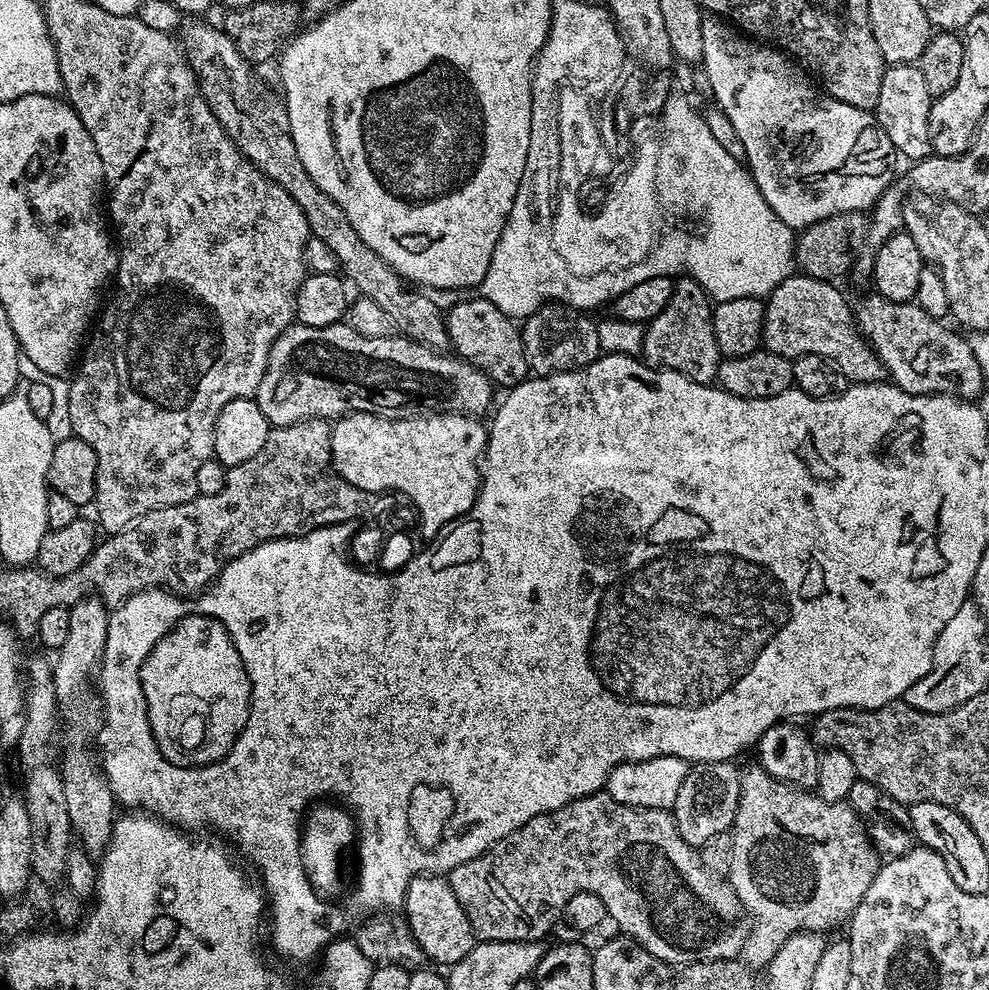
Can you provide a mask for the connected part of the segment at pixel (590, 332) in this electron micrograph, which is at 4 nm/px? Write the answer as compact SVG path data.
M545 302L538 311L527 316L520 328L520 337L526 350L529 373L553 376L593 364L602 351L598 340L598 323L590 317L587 311L551 302Z

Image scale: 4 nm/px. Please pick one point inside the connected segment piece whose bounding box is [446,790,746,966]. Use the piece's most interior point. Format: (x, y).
(655, 887)

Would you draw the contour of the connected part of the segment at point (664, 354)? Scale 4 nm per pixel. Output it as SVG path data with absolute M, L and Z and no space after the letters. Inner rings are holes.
M695 278L687 279L677 279L673 283L670 302L666 302L666 310L662 310L662 314L649 320L643 329L642 359L652 368L677 372L699 384L712 384L722 359L718 342L714 338L713 305L703 286Z

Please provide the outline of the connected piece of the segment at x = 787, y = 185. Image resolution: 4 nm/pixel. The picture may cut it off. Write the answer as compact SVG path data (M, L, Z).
M705 14L702 18L702 54L704 55L702 64L706 68L706 72L710 74L711 85L713 86L712 100L725 112L726 116L730 118L731 125L737 130L738 137L742 140L742 145L746 150L746 167L752 173L758 190L762 190L762 198L766 198L770 210L774 210L774 214L778 214L778 218L782 222L786 222L789 228L803 230L809 228L814 222L825 220L834 214L871 209L878 197L893 183L888 174L874 174L865 170L870 164L876 164L886 156L893 155L894 152L890 138L886 138L886 134L882 130L882 126L876 121L875 115L871 111L855 108L846 102L835 100L833 96L817 87L813 77L791 55L785 54L775 46L769 46L767 43L757 42L755 39L749 38L745 33L733 27L729 21L715 14Z

